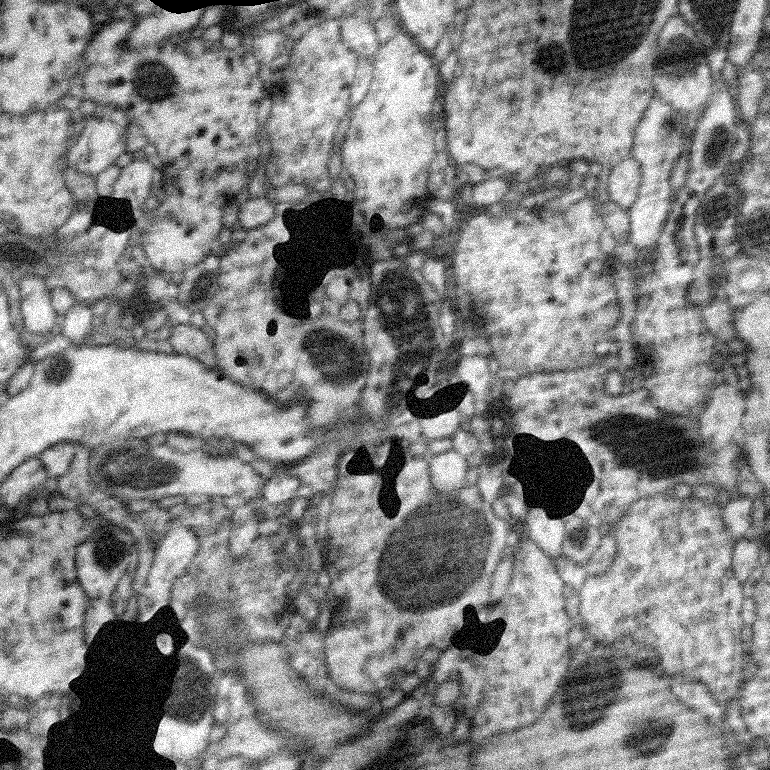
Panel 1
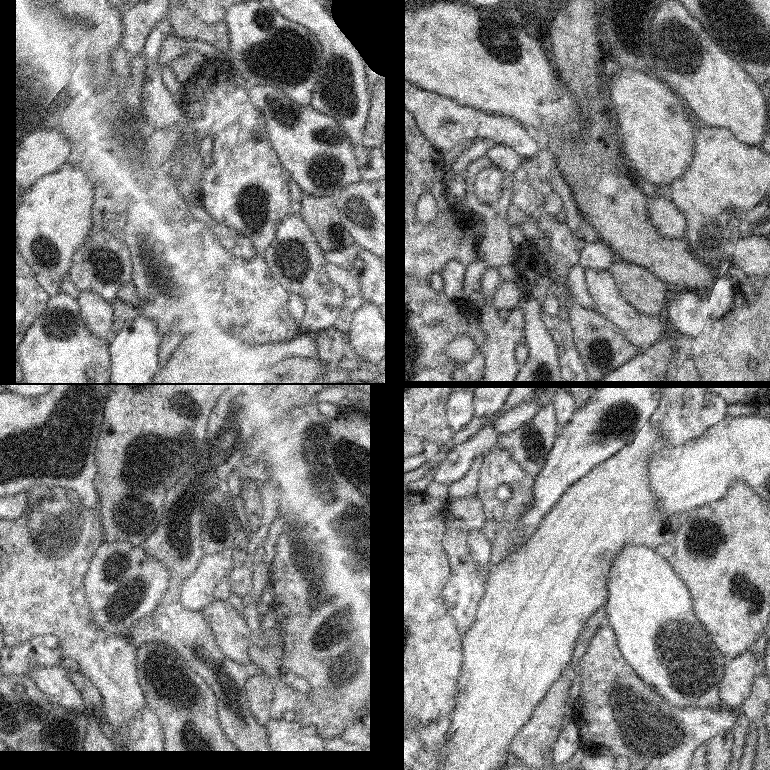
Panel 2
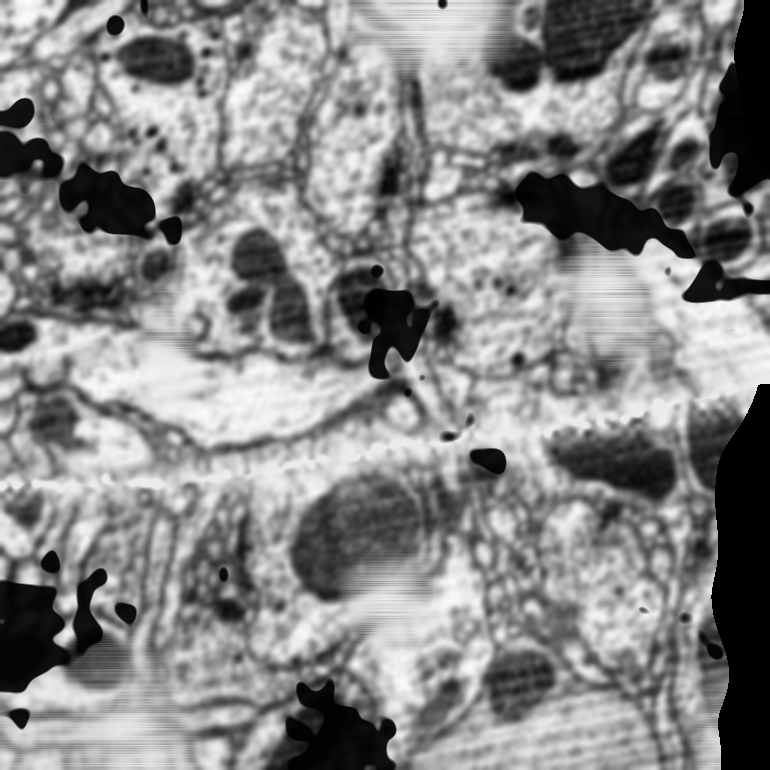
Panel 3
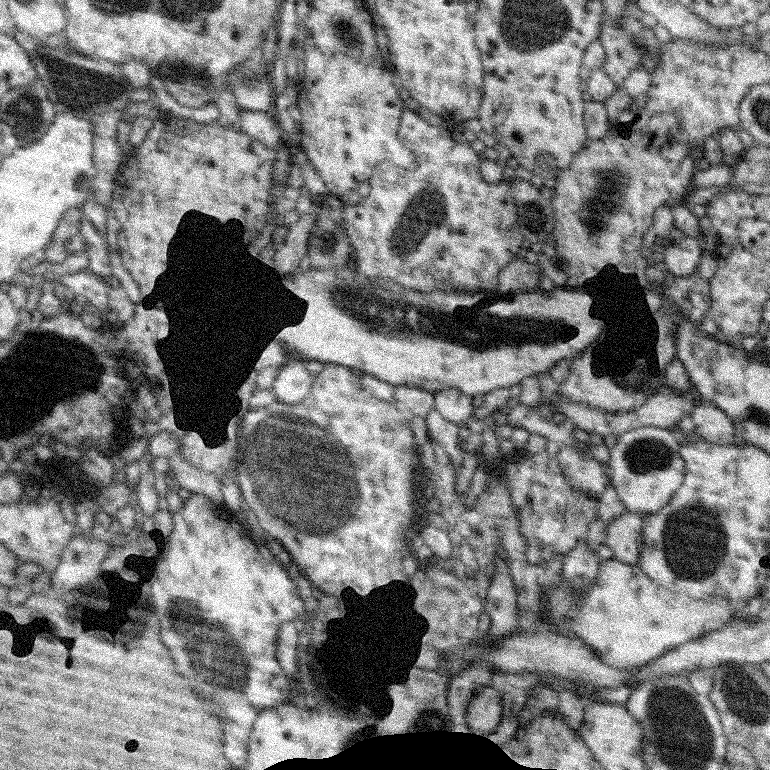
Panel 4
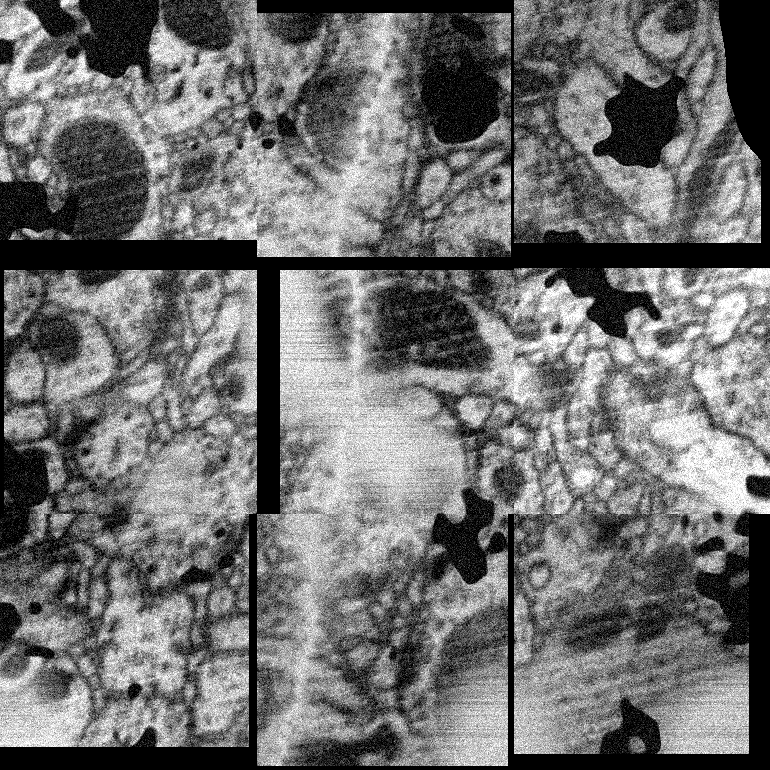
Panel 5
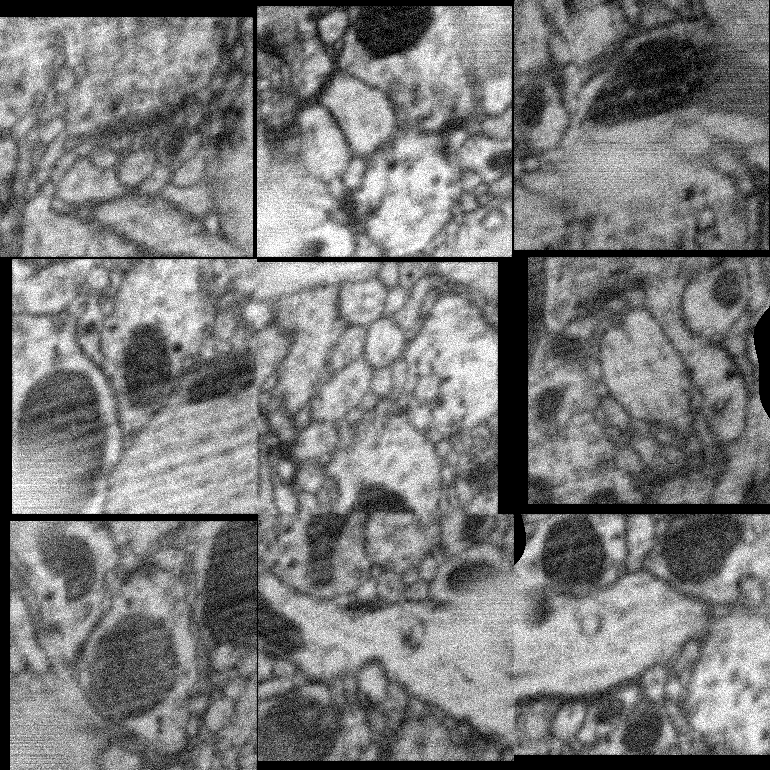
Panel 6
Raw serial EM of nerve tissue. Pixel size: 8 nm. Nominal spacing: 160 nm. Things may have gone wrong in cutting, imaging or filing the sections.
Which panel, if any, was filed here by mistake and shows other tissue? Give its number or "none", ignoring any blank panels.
2

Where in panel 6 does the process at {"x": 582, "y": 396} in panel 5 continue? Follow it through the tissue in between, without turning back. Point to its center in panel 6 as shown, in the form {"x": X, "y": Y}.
{"x": 372, "y": 686}

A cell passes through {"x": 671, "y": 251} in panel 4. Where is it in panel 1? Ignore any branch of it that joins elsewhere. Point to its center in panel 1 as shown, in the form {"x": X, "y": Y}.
{"x": 36, "y": 312}

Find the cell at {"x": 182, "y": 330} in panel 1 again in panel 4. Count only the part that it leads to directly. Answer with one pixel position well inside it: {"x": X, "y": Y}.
{"x": 518, "y": 277}

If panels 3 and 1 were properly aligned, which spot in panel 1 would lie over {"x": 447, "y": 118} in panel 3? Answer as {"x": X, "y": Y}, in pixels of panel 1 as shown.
{"x": 480, "y": 128}

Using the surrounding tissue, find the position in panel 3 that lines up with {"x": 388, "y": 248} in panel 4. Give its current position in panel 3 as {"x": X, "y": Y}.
{"x": 298, "y": 302}

